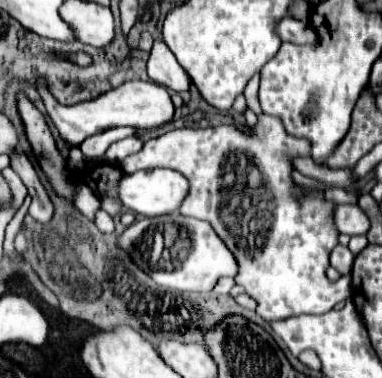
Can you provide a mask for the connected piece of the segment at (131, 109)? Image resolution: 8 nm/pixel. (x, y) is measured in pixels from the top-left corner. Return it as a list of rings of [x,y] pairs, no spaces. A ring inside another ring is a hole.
[[[44,79],[37,81],[37,90],[49,117],[53,119],[55,127],[59,129],[61,137],[69,143],[69,145],[79,145],[83,139],[87,139],[89,135],[101,133],[109,127],[119,127],[119,125],[129,125],[129,127],[137,127],[137,129],[151,129],[151,127],[159,127],[167,121],[173,119],[175,107],[171,103],[171,97],[167,97],[167,89],[163,85],[151,83],[151,81],[129,81],[111,89],[109,93],[103,93],[101,97],[95,97],[93,101],[83,101],[71,107],[65,107],[61,103],[55,101],[55,97],[49,93]]]

